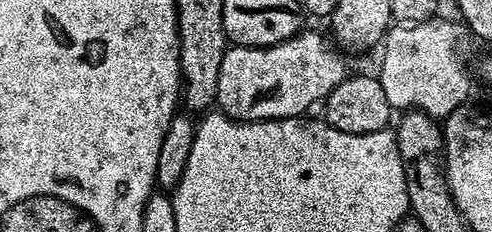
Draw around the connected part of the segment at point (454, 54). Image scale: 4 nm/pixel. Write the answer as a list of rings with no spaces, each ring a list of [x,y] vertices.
[[[436,17],[421,24],[392,24],[383,38],[381,65],[377,70],[380,86],[386,92],[390,106],[399,111],[418,111],[434,119],[444,119],[468,101],[471,81],[463,63],[464,28],[460,22],[449,22]]]

